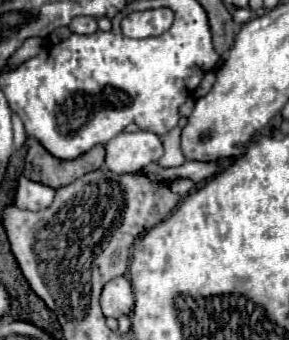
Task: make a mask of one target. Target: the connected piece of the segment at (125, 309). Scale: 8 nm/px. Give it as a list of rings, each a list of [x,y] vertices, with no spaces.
[[[119,276],[111,280],[101,294],[101,308],[103,314],[109,318],[119,318],[119,316],[129,316],[133,312],[133,292],[131,292],[131,282],[125,276]]]

